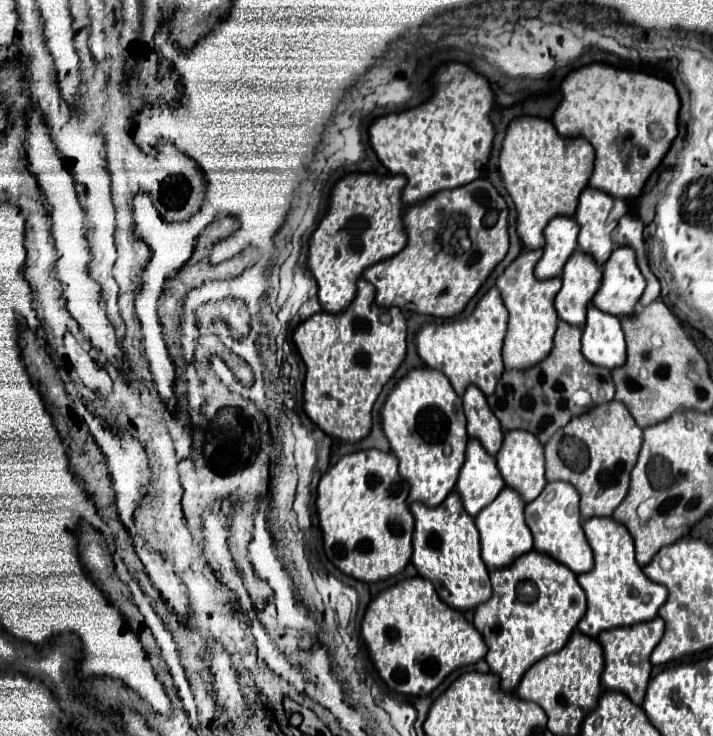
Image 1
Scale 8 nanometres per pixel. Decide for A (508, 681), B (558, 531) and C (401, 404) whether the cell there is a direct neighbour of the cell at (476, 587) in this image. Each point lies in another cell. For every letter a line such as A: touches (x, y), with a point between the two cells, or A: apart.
A: touches (491, 593)
B: apart
C: touches (432, 506)

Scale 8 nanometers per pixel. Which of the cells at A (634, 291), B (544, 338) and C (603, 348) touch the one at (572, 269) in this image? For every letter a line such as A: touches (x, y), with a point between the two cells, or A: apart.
A: touches (600, 285)
B: touches (555, 297)
C: touches (586, 314)

